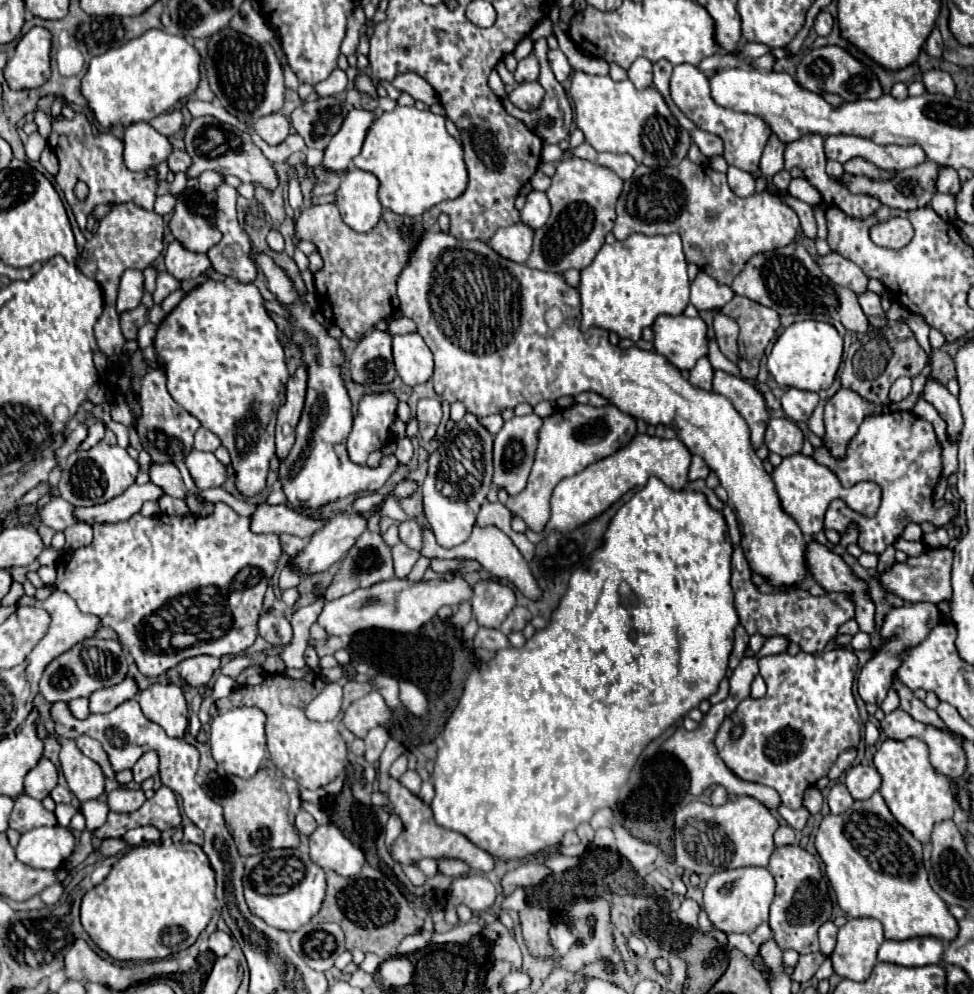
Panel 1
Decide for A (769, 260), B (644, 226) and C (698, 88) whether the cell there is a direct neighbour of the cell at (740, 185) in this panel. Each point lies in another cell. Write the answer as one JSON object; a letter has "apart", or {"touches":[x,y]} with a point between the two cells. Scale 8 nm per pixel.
{"A":"apart","B":{"touches":[733,190]},"C":{"touches":[742,169]}}

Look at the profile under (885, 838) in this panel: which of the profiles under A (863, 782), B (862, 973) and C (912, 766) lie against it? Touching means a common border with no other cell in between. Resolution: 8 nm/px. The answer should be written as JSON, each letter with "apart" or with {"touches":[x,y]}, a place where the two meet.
{"A":{"touches":[867,798]},"B":{"touches":[875,919]},"C":{"touches":[897,820]}}

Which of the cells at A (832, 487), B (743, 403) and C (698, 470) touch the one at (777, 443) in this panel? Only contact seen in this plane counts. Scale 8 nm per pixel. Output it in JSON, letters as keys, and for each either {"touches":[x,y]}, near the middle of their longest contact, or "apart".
{"A":{"touches":[791,454]},"B":{"touches":[766,429]},"C":"apart"}

